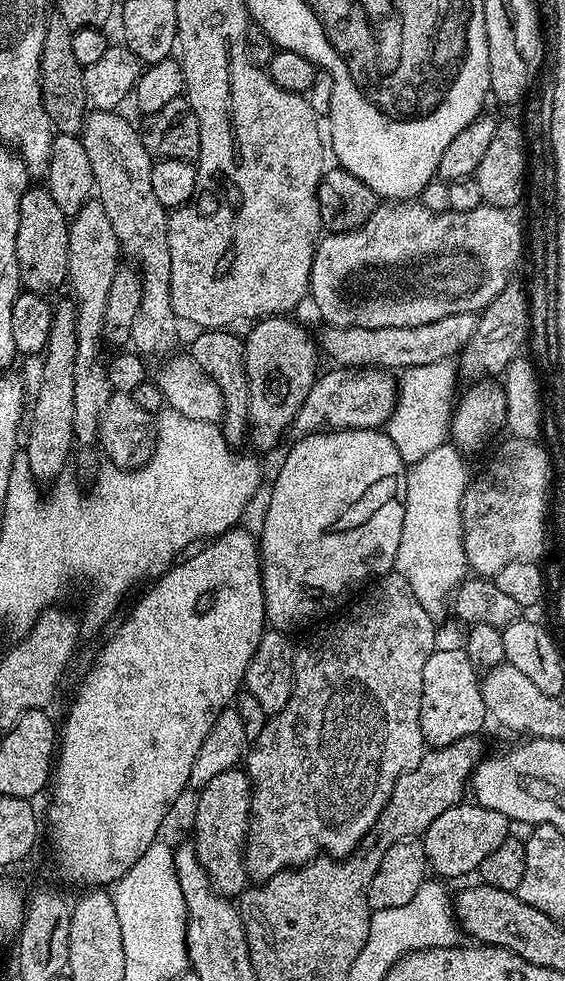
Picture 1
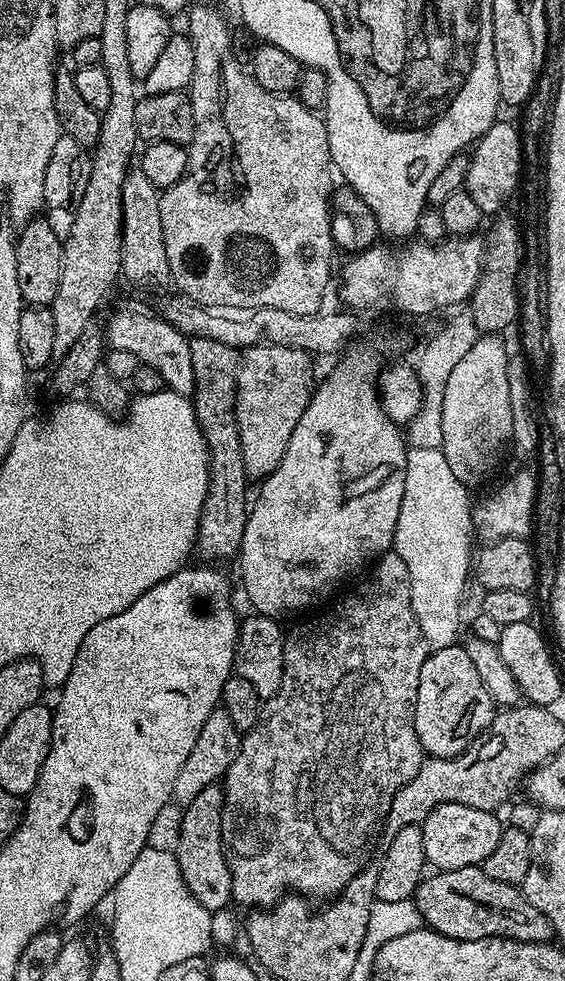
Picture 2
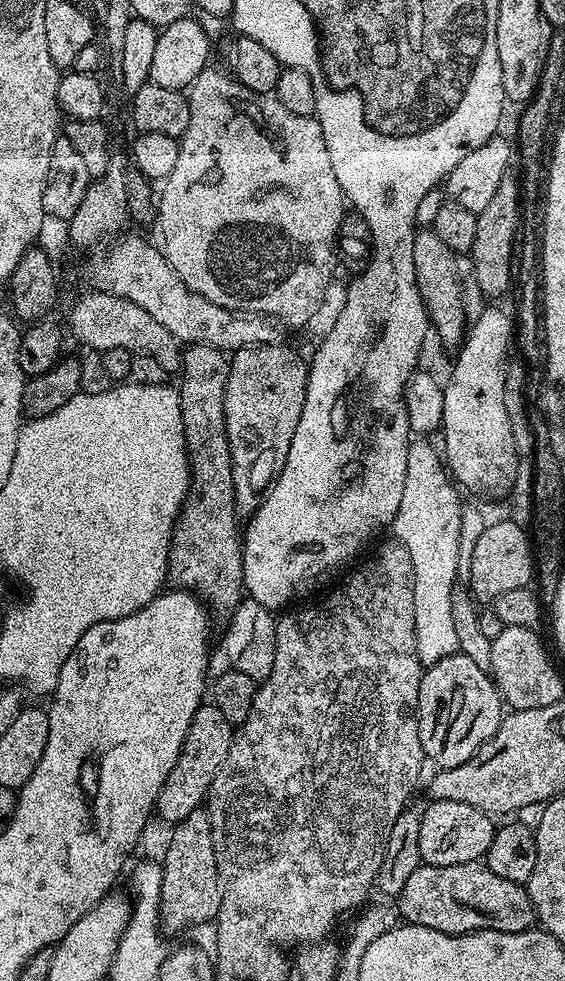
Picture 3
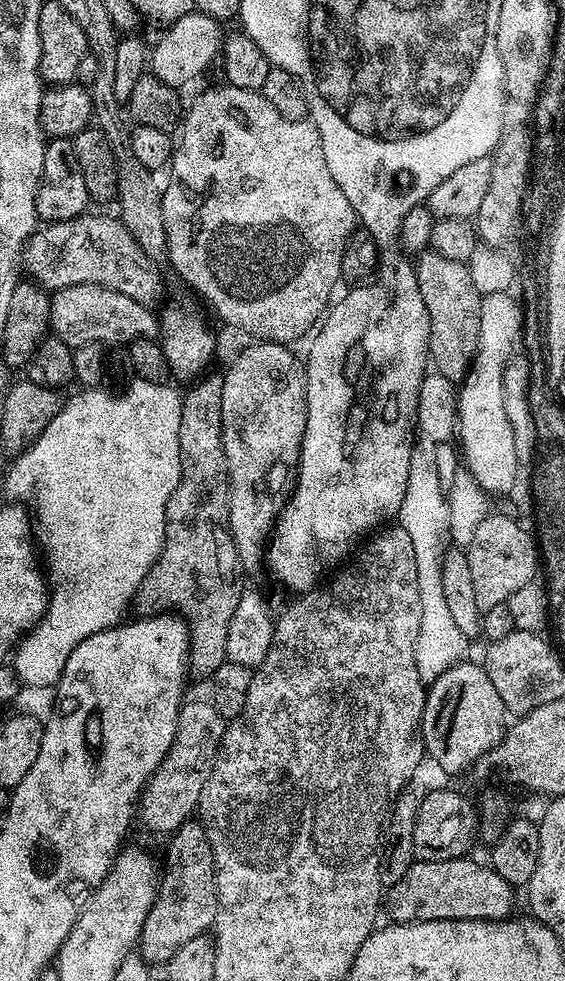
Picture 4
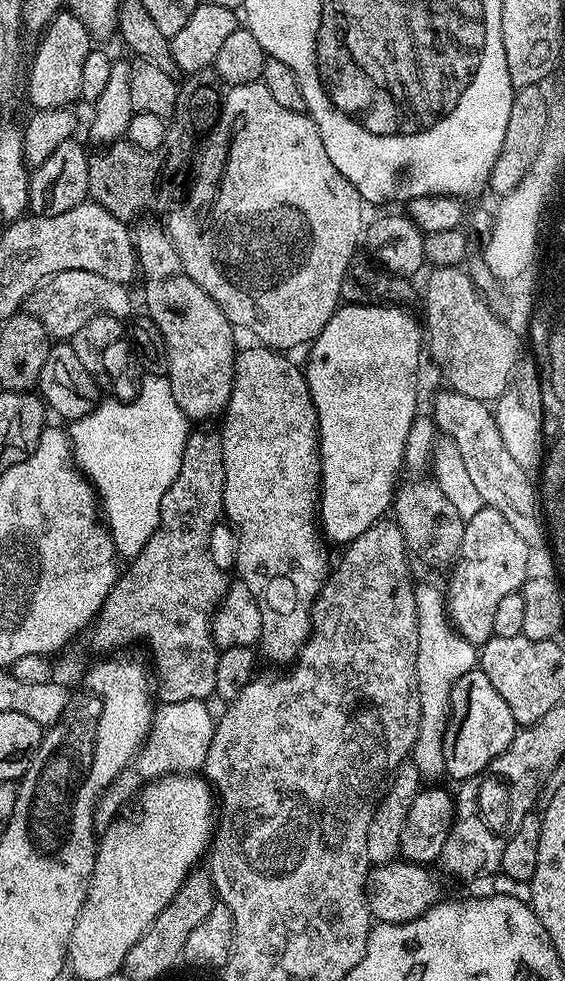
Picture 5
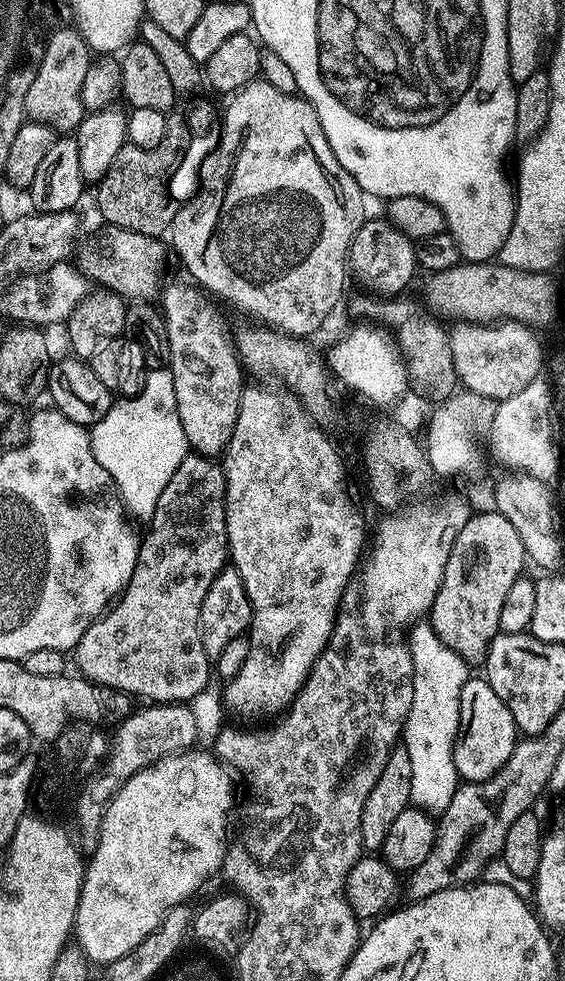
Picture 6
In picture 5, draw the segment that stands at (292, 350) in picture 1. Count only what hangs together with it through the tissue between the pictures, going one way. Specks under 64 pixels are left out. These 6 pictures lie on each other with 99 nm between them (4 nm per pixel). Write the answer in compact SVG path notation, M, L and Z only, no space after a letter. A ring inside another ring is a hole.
M241 347L236 353L232 393L222 413L224 429L218 432L224 459L224 515L229 525L234 526L235 575L250 586L250 594L254 594L262 614L259 647L264 647L272 656L290 658L308 638L312 603L330 571L328 556L316 541L318 528L314 523L320 490L316 411L305 369L287 360L283 351L255 347Z

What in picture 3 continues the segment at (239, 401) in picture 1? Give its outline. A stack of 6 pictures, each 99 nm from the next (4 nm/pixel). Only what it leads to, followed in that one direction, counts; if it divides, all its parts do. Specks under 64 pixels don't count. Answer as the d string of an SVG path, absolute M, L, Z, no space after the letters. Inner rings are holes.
M194 344L182 352L178 391L188 447L190 483L188 497L184 499L184 507L172 532L168 574L171 583L176 583L173 585L191 590L212 604L225 604L232 610L240 603L244 592L244 554L242 532L239 527L236 529L238 509L224 409L229 363L225 352L214 346Z

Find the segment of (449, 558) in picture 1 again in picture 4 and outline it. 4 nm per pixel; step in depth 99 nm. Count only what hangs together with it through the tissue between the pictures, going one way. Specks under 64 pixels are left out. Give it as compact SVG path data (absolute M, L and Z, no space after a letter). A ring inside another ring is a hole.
M417 439L410 454L410 478L406 482L406 494L398 517L398 527L410 534L414 542L414 558L418 566L418 602L422 602L422 626L418 626L416 661L418 674L426 682L438 679L446 670L465 659L466 638L458 630L450 614L446 594L442 591L442 563L449 543L448 523L450 510L445 485L440 485L440 452L437 441Z

